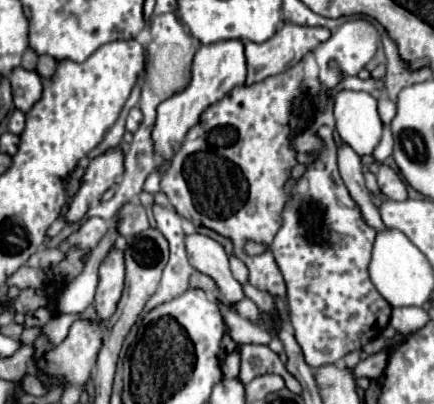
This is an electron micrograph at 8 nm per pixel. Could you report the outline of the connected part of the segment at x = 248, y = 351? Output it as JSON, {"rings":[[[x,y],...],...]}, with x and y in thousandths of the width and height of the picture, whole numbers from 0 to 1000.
{"rings":[[[555,854],[555,923],[551,943],[560,953],[578,948],[588,933],[638,923],[638,928],[666,928],[657,903],[647,899],[638,874],[624,874],[615,854]]]}

